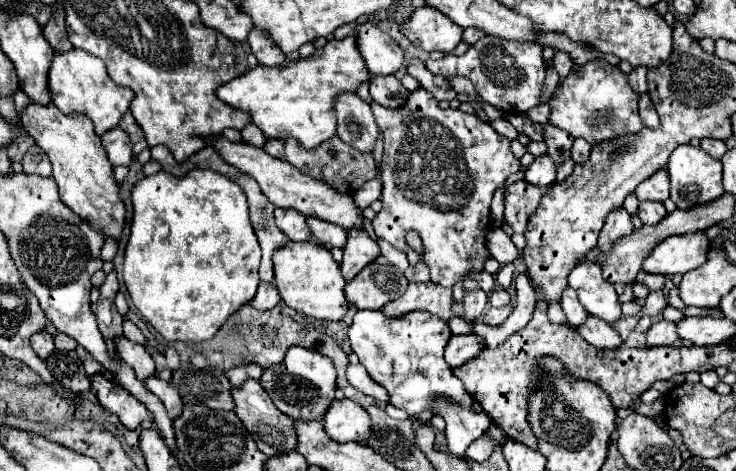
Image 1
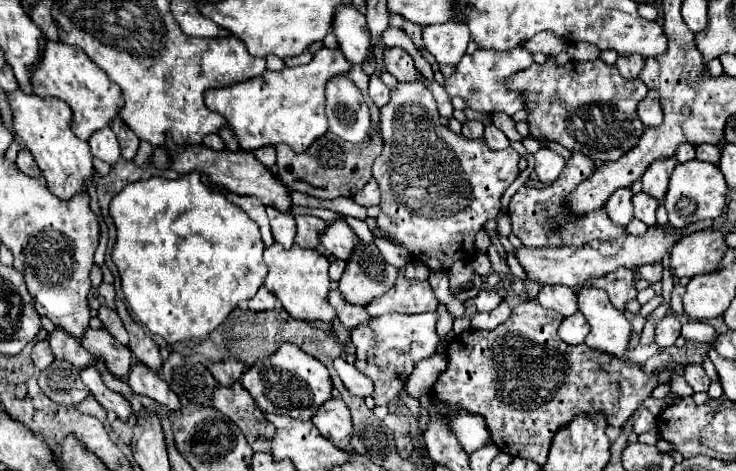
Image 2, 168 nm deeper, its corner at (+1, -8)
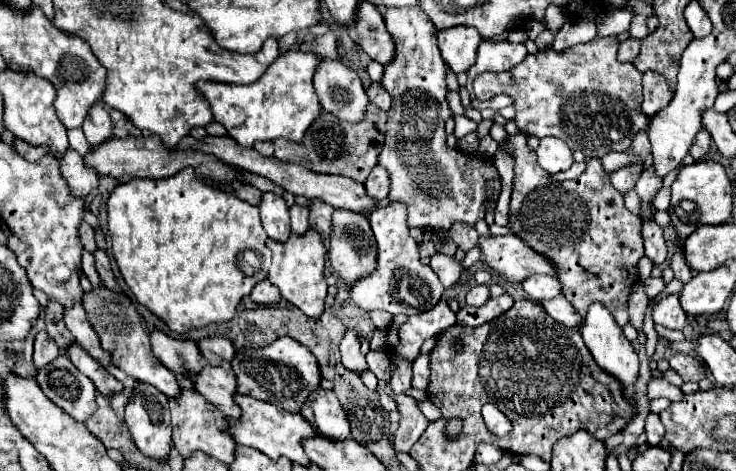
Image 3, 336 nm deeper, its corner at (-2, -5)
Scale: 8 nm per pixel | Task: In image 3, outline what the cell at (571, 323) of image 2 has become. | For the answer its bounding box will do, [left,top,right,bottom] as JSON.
[540,295,580,327]

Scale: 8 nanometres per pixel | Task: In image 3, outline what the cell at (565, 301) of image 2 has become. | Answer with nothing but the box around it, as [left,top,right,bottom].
[522,275,560,301]

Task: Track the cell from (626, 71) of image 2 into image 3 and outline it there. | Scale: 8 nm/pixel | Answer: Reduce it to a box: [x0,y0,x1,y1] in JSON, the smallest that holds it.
[618,37,640,61]

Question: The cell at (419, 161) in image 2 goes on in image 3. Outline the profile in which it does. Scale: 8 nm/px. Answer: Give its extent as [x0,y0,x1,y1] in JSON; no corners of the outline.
[378,7,498,231]

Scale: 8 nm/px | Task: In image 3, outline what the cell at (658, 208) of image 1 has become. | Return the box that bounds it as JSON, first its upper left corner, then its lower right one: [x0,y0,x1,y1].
[636,167,662,201]

